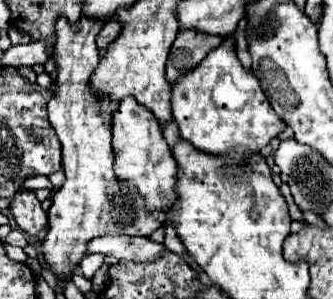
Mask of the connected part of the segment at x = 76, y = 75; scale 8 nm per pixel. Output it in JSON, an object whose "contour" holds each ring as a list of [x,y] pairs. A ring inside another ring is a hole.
{"contour":[[[58,18],[54,62],[58,76],[54,82],[54,96],[48,102],[48,118],[62,144],[62,168],[66,182],[54,192],[52,206],[48,210],[50,232],[42,242],[44,258],[52,266],[56,278],[64,280],[72,274],[74,266],[88,254],[86,242],[102,234],[128,234],[150,236],[156,228],[164,226],[166,216],[146,214],[146,204],[130,186],[118,186],[114,174],[114,146],[110,114],[102,106],[114,106],[116,102],[94,102],[90,98],[90,74],[98,66],[96,36],[102,30],[102,22],[90,22],[80,18],[80,28],[74,30],[66,18]]]}

